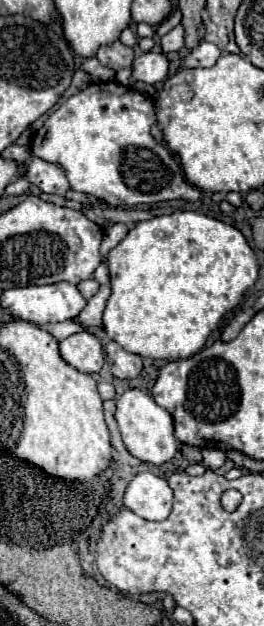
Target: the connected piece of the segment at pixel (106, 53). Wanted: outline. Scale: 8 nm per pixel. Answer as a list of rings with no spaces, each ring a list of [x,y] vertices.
[[[119,40],[113,42],[113,44],[109,44],[109,46],[101,46],[99,52],[97,52],[97,60],[103,66],[111,68],[111,70],[129,68],[131,62],[133,62],[133,58],[135,58],[133,50],[129,46],[125,46],[125,44],[121,44]]]

